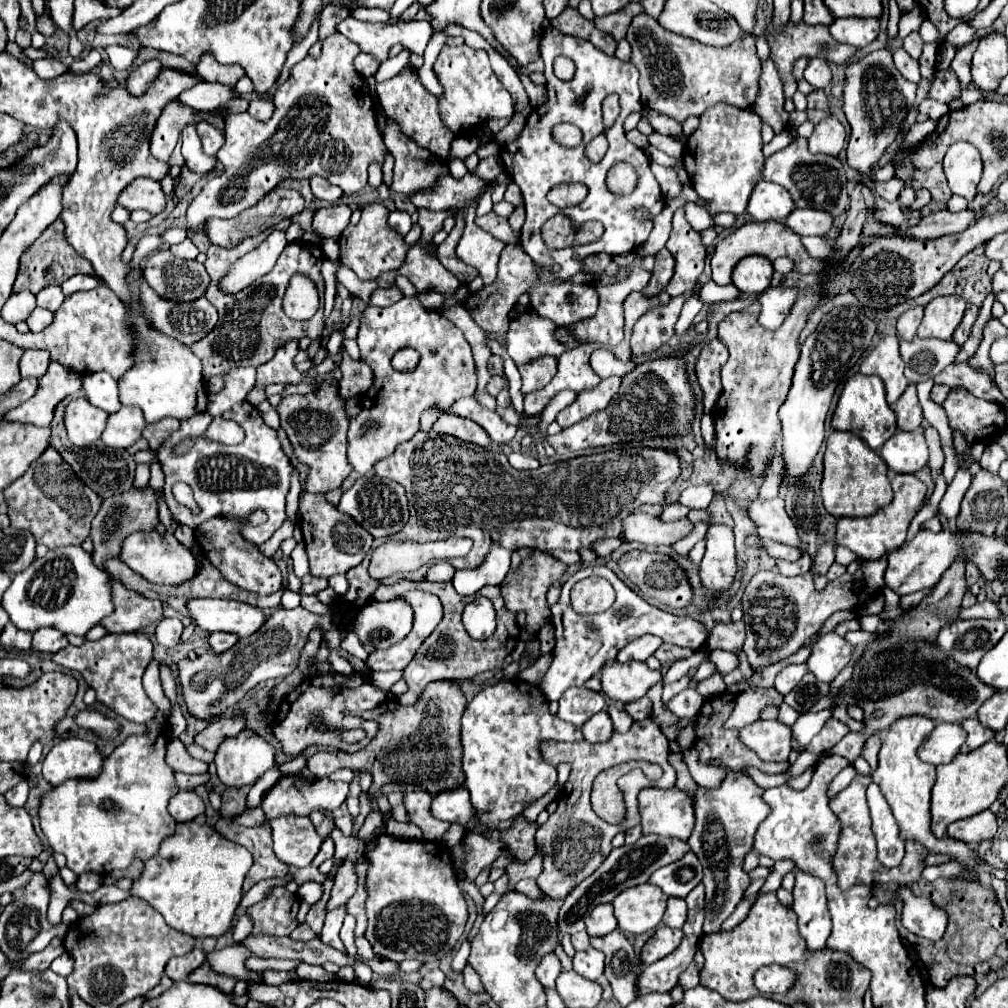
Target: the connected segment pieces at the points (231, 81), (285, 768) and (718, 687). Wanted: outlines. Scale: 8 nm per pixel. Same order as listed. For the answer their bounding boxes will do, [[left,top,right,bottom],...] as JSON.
[[197,55,245,85],[277,755,307,775],[697,673,727,699]]

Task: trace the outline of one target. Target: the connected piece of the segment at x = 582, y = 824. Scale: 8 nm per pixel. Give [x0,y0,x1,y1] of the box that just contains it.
[537,717,675,899]

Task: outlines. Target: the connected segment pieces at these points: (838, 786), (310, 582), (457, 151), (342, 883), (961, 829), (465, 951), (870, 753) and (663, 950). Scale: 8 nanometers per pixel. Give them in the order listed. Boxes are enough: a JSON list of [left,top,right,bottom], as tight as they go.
[[829,765,857,797],[301,573,328,595],[448,135,481,160],[327,861,357,911],[947,811,997,843],[451,941,469,973],[861,733,881,769],[641,925,683,965]]

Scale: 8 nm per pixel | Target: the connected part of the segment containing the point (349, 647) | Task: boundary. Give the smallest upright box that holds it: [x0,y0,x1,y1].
[345,631,369,660]

